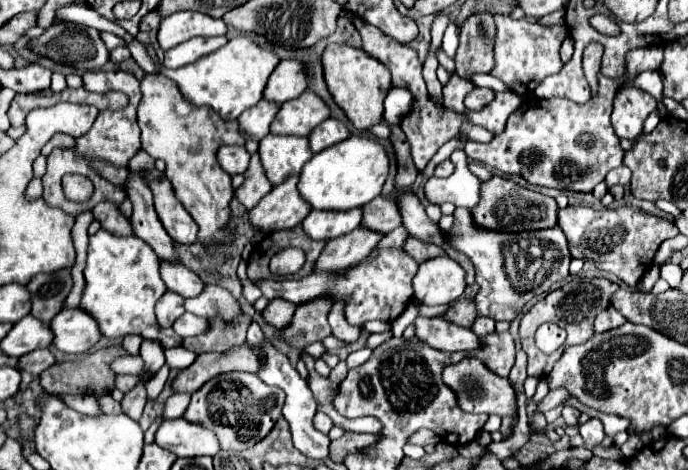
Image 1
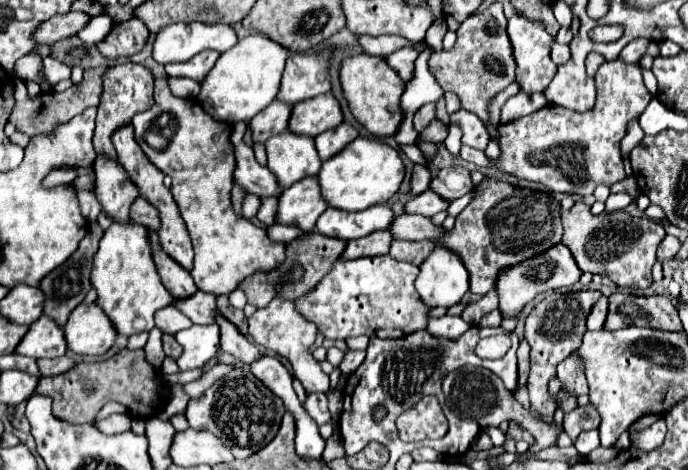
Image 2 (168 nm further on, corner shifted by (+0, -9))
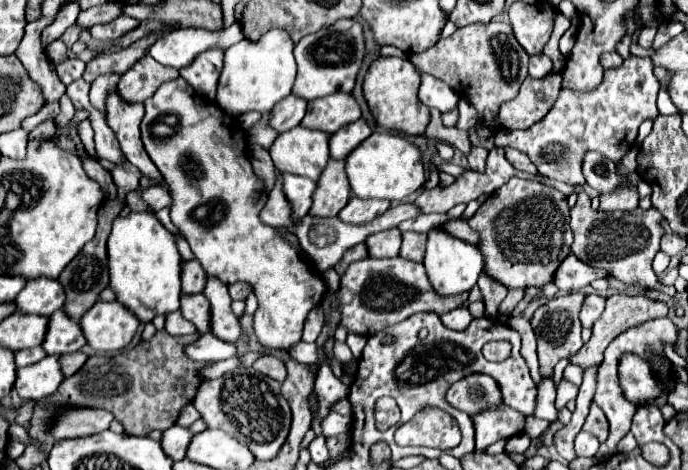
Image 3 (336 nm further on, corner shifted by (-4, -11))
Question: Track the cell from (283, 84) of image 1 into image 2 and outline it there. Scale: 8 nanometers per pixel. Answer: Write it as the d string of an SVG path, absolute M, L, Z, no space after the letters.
M329 52L323 54L295 54L287 58L277 100L289 106L315 98L331 90L329 82Z

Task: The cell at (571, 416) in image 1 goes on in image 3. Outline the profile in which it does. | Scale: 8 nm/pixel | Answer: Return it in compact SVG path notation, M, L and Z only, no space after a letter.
M591 404L591 412L585 420L585 426L583 426L585 432L591 432L599 438L599 442L605 442L607 436L609 436L609 424L607 424L607 418L605 414L601 412L601 408L597 404Z

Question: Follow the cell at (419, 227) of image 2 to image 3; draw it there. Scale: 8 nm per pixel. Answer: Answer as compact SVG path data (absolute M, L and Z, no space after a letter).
M453 220L453 222L445 224L443 228L447 232L453 232L453 236L457 236L457 238L469 242L469 244L479 244L479 240L481 240L479 234L473 228L469 228L469 224L465 220Z

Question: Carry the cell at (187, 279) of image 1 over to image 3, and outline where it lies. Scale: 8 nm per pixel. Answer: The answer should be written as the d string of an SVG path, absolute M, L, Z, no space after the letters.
M209 278L205 296L211 302L211 328L213 334L225 342L237 342L241 336L241 326L239 318L231 312L231 296L229 296L229 286L221 282L219 278Z

